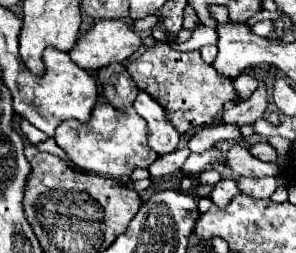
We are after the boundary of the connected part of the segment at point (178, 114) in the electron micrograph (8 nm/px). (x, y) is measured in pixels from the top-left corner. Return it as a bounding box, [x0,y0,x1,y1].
[127,44,237,134]

